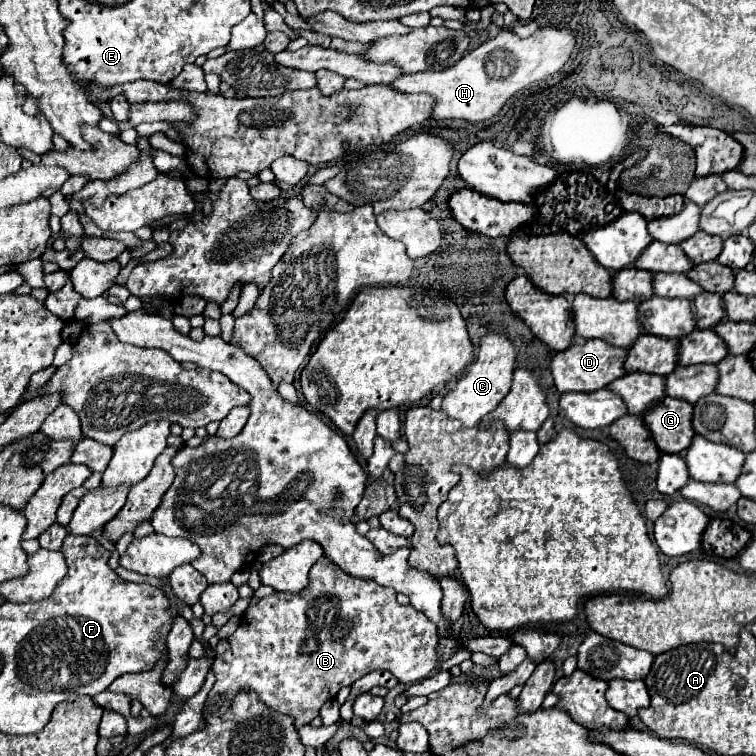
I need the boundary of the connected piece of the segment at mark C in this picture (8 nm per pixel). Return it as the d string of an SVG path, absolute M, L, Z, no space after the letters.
M495 332L483 336L475 362L465 370L457 386L443 398L441 410L449 418L459 420L463 428L477 426L479 420L485 414L493 412L499 406L499 402L507 396L513 380L513 370L515 370L515 346L507 340L507 336L495 334Z

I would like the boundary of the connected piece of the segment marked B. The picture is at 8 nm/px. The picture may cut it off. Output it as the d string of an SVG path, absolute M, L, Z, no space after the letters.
M323 556L309 570L309 584L305 590L299 594L273 592L243 614L239 628L229 636L231 650L215 656L215 684L205 700L205 712L223 714L229 710L233 698L241 690L249 690L255 692L259 700L275 712L291 716L295 728L299 730L315 716L319 716L319 708L325 702L335 700L343 686L351 686L355 680L369 672L389 670L405 686L429 678L441 666L441 662L437 662L437 626L413 606L401 606L395 596L397 592L393 592L393 588L379 586L371 578L351 576Z

